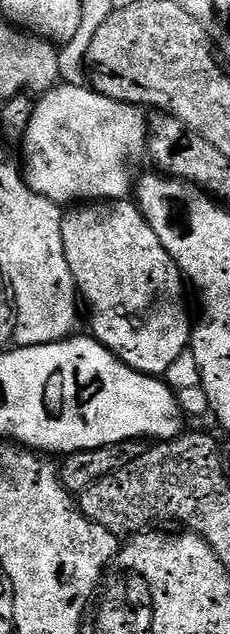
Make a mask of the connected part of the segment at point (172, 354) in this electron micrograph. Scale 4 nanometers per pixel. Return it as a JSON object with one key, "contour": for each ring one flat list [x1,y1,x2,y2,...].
{"contour":[[95,201,92,203,85,204,85,205,71,206,69,210,67,210,70,212,68,212,67,215,65,212,65,214,63,214,60,219,60,250,61,250,63,259,65,259,66,261,66,269,67,269,69,278,72,280,74,284,80,296,81,302,84,304,85,310,86,310,86,307,88,310,90,310,89,334,93,336,93,338,101,342,103,346,108,348,111,351,111,353,113,353,116,356,116,358,120,360,120,362,122,362,124,365,128,367,131,367,132,370,138,371,139,373,144,374,144,375,153,375,157,377,162,377,162,376,165,376,165,373,168,367,172,365,172,363,176,361,176,359,180,357,182,353,188,350,190,346,190,332,192,330,192,315,189,315,189,313,186,312,186,299,184,296,182,296,182,283,184,287,184,277,182,273,179,271,178,267,175,266,174,262,171,261,169,253,166,252,166,250,163,249,163,247,160,245,158,238,156,238,155,235,152,234,152,232,150,231,150,227,148,224,146,224,145,219,142,218,141,212,138,211,138,209,134,207,131,207,130,209,128,207,122,207,122,206,126,206,126,205,119,205,117,202,114,202,114,201]]}

